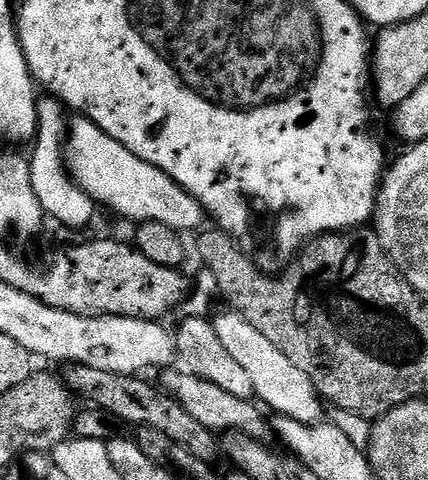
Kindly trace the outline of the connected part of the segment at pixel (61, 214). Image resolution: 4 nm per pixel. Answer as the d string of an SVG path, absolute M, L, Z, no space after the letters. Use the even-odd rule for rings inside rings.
M47 96L38 101L35 148L29 156L32 191L39 197L40 206L50 219L55 218L69 228L83 228L92 220L97 204L89 194L74 184L65 169L63 139L67 118L64 118L63 113L64 107L52 97Z

